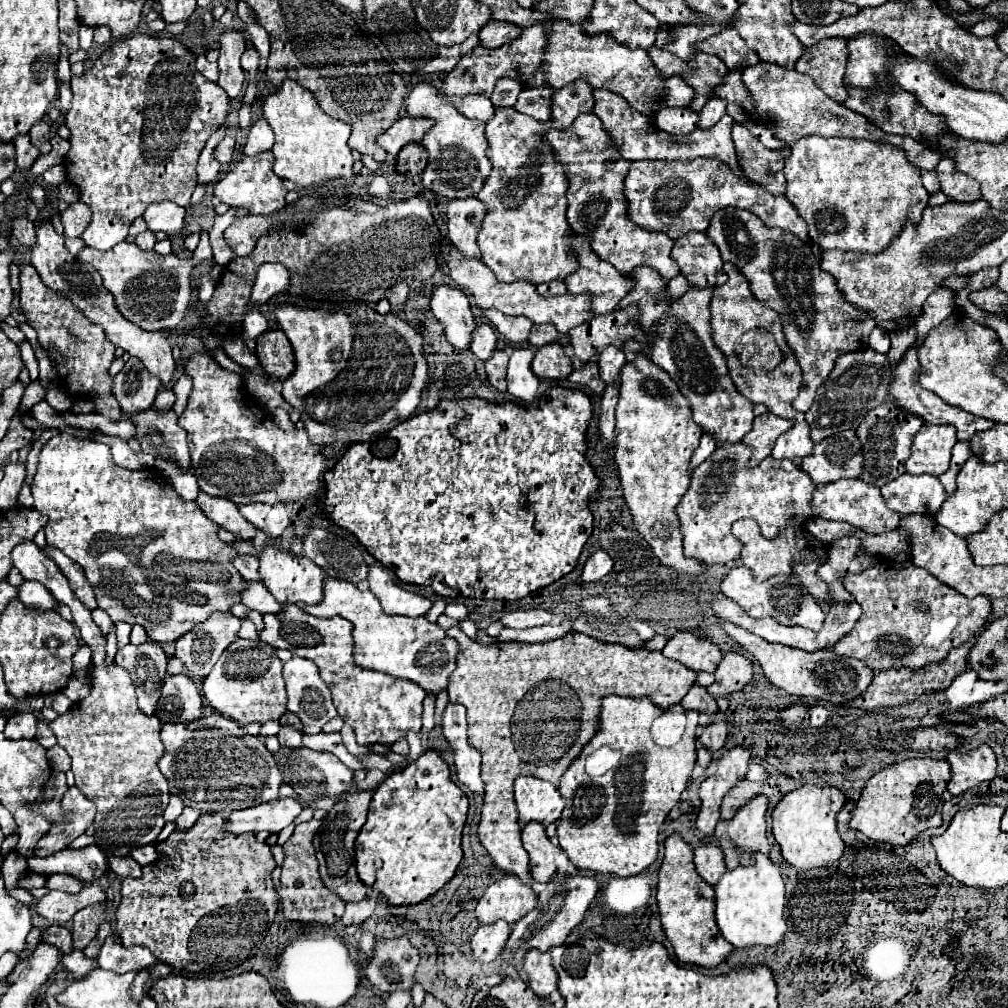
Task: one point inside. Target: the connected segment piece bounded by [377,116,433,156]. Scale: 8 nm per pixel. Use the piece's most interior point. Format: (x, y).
(405, 130)

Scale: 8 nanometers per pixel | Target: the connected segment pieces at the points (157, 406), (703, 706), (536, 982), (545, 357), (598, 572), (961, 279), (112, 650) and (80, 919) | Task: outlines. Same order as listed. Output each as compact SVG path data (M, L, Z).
M163 390L163 392L157 394L157 398L155 398L155 402L153 402L153 410L155 410L155 412L171 410L173 402L175 402L175 394L173 394L173 390Z
M697 684L683 698L681 706L685 706L685 710L697 710L697 712L703 712L703 714L715 714L719 710L715 698L711 698L707 694L707 690L703 686L697 686Z
M529 950L523 962L523 970L529 974L531 978L529 986L539 998L551 998L557 992L559 976L551 964L549 954L541 954L539 950Z
M557 342L547 344L547 346L537 350L533 364L531 364L531 370L537 378L543 378L543 380L547 380L547 378L567 378L573 372L569 356L565 354L563 346L557 344Z
M598 550L587 560L585 572L583 572L583 580L585 580L585 582L599 580L603 578L605 574L609 574L611 568L613 568L613 560L607 556L607 552Z
M949 276L949 278L945 278L945 280L941 282L941 286L949 288L949 290L953 290L953 292L965 288L967 284L969 284L969 276Z
M115 628L109 633L109 635L106 637L106 663L110 664L114 661L115 655L118 651L117 647L117 639L115 634Z
M105 904L89 906L87 910L81 910L73 918L73 948L83 950L97 934L99 924L105 920Z

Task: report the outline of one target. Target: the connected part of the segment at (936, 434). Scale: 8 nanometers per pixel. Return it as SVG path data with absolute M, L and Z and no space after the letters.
M923 424L921 430L915 434L911 456L905 462L905 472L941 476L949 468L951 448L955 446L955 442L957 438L951 424Z

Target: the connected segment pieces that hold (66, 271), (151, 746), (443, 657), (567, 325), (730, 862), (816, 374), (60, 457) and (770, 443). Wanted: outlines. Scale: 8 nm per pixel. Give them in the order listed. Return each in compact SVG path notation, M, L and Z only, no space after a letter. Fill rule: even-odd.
M43 222L37 228L37 244L31 248L31 254L33 254L33 266L45 286L49 286L59 296L67 298L93 324L99 324L105 330L105 338L113 346L119 346L129 356L139 358L151 374L159 376L159 380L163 384L171 382L173 372L175 372L175 360L171 356L171 346L169 346L169 340L165 338L165 334L163 332L147 332L147 330L131 324L129 320L125 320L125 316L117 310L113 294L109 290L105 290L101 274L89 264L73 264L75 256L65 248L65 238L53 230L51 222Z
M21 542L21 546L13 548L13 566L21 572L25 580L41 582L59 602L71 608L71 614L75 618L75 624L79 628L83 642L93 650L93 668L91 668L91 678L89 678L91 694L85 700L77 702L67 714L49 722L49 728L55 732L57 744L63 746L67 754L73 758L71 770L75 774L75 786L97 806L95 844L101 850L105 850L107 856L127 856L135 846L153 844L165 826L163 810L169 804L169 784L157 766L159 758L163 756L163 742L159 738L161 722L157 716L147 718L145 714L141 714L129 674L125 674L125 670L121 670L121 666L117 664L105 666L105 638L101 636L97 624L91 620L91 612L79 602L73 590L69 590L69 582L59 570L59 566L43 550L39 550L35 542Z
M325 580L325 598L317 605L298 604L313 616L343 616L353 622L355 638L355 662L361 668L385 672L395 678L405 678L419 684L427 694L437 696L447 690L449 678L457 664L457 642L445 634L445 630L427 618L409 618L397 614L385 614L377 596L369 590L361 592L351 582Z
M451 246L449 254L445 256L445 264L449 266L451 280L455 284L459 284L463 290L467 290L475 298L477 308L481 308L481 310L495 308L495 310L501 310L503 314L511 314L511 316L523 314L533 324L553 324L559 334L567 334L571 328L593 318L593 314L589 314L589 302L585 302L585 298L577 298L571 294L557 296L557 298L553 298L553 296L545 298L537 292L537 286L533 282L527 282L527 280L515 280L511 284L499 282L495 278L493 270L489 270L481 260L465 258L455 246Z
M757 796L749 806L743 806L733 820L719 822L715 828L715 840L725 854L727 870L737 866L749 866L757 852L769 856L769 842L765 836L767 798Z
M739 208L719 210L705 234L719 248L723 262L733 262L743 272L753 296L781 316L785 340L803 370L803 384L793 408L807 412L817 388L831 374L837 356L869 348L869 334L875 322L841 298L833 276L821 270L819 260L805 242L787 230L765 228L753 212Z
M57 434L57 436L53 436L43 446L43 450L39 454L39 470L37 470L35 478L33 478L31 492L33 492L33 498L35 498L35 508L49 516L49 522L45 526L47 544L53 546L53 548L59 548L61 552L65 552L73 562L77 562L85 570L85 576L87 576L89 584L95 590L99 608L105 610L113 622L123 620L123 622L129 622L129 624L143 626L145 632L147 632L147 636L149 636L149 640L153 640L153 642L171 644L171 642L179 640L183 634L191 632L195 628L195 624L205 622L213 612L229 612L233 604L241 602L241 592L247 586L245 586L243 576L235 570L235 566L231 562L233 554L237 554L237 552L229 544L221 542L219 536L217 536L217 528L219 526L215 522L211 522L201 512L201 508L197 506L197 502L185 502L185 500L181 500L177 496L177 492L173 490L173 486L171 484L163 484L163 482L165 482L165 478L157 470L149 468L149 470L131 472L131 470L115 466L115 462L111 460L111 452L109 452L107 444L93 442L93 440L79 440L79 438L71 436L71 434Z
M771 412L755 416L751 432L745 434L743 440L741 440L741 442L745 442L747 446L753 448L753 454L749 458L749 466L757 466L761 460L765 460L767 456L771 456L775 440L783 432L787 432L791 426L793 426L791 420L779 418L779 416L771 414Z

